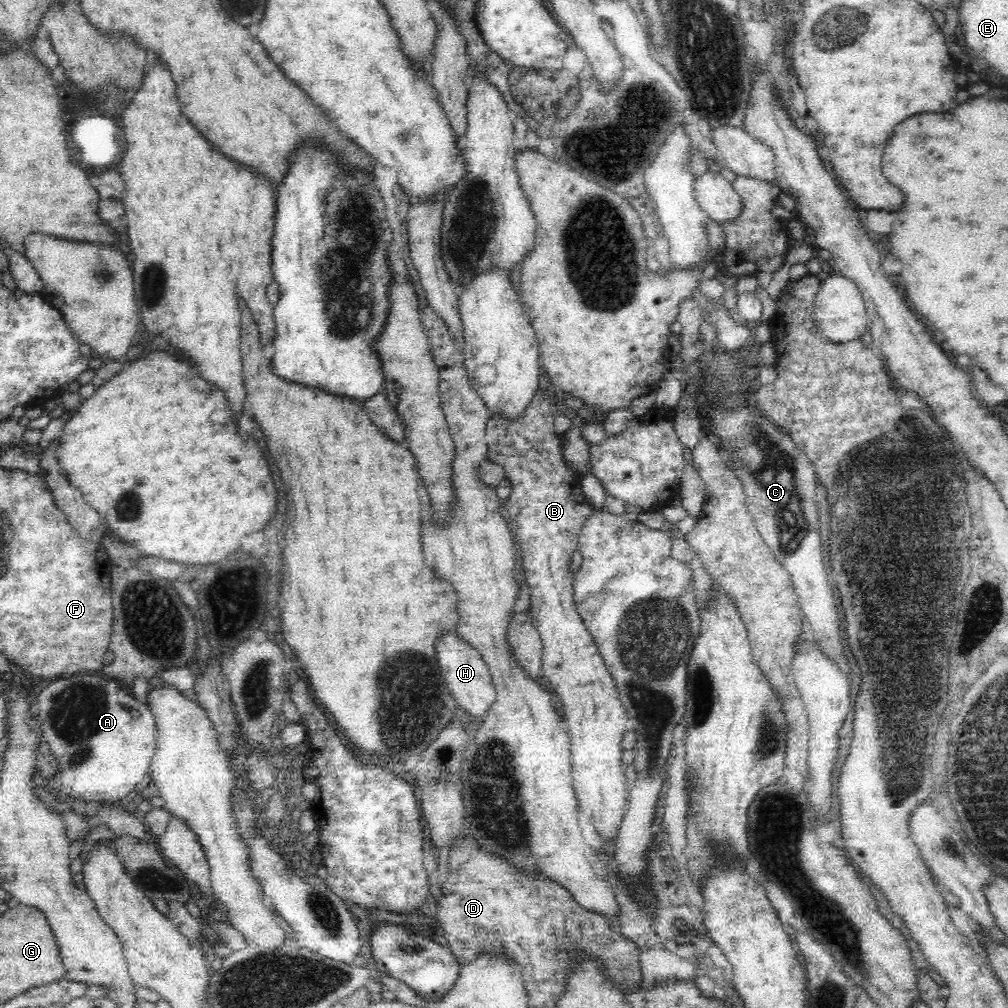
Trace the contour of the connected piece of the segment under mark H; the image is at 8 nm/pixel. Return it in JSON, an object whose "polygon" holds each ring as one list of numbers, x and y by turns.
{"polygon":[[454,630,440,633,436,637,435,646,439,672,452,699,460,709,472,717,486,716,486,710,496,700,496,690,492,685,490,672,481,654,467,640,459,637]]}

